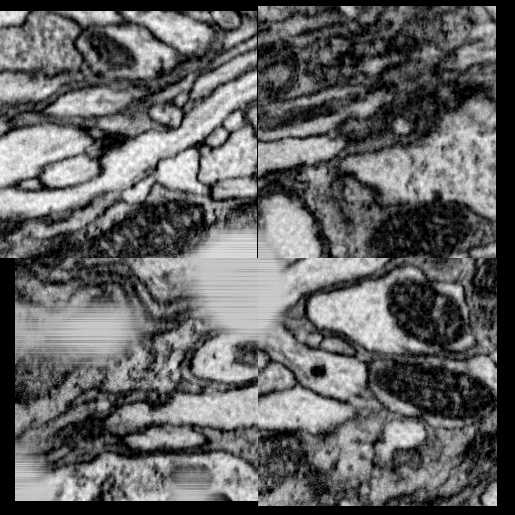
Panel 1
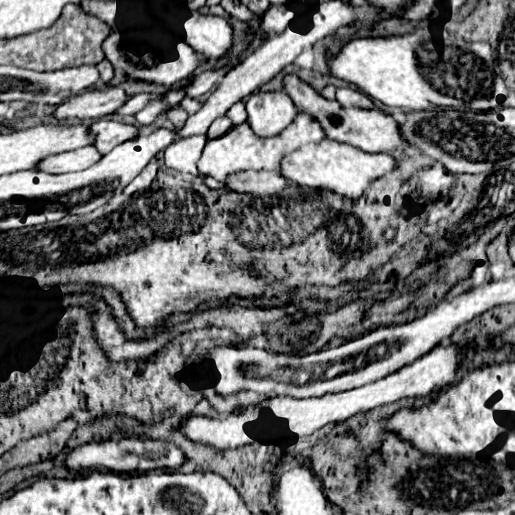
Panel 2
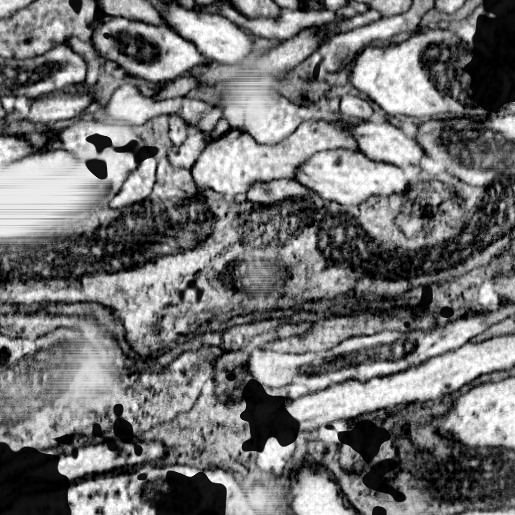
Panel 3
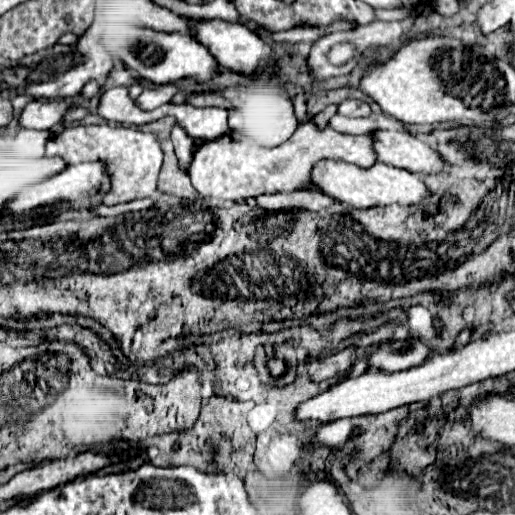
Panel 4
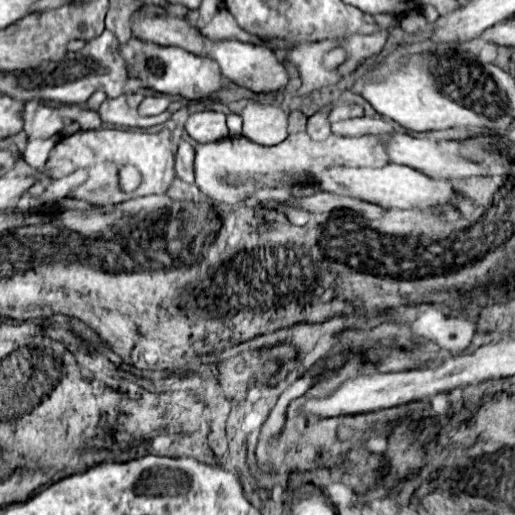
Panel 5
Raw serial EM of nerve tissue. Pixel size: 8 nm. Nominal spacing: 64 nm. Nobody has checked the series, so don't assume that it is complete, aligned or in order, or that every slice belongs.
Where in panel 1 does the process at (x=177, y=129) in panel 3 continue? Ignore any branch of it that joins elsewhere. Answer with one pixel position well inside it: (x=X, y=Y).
(x=170, y=115)

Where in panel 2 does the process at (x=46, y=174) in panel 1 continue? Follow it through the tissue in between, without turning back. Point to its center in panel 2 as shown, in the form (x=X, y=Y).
(x=80, y=160)

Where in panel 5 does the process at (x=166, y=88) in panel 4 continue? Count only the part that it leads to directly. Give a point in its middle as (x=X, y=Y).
(x=151, y=107)

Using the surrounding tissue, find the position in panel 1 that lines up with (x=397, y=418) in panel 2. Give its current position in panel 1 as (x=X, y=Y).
(x=384, y=164)

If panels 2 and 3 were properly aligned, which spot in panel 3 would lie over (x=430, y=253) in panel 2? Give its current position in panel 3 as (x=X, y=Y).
(x=431, y=265)

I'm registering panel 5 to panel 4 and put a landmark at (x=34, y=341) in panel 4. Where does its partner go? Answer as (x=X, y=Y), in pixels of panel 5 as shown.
(x=30, y=329)

